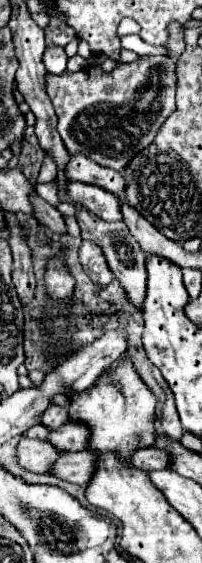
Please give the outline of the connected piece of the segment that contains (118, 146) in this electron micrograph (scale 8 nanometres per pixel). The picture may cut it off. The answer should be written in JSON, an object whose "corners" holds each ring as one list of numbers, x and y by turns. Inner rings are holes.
{"corners":[[180,24,170,26,170,40,166,44,172,56,142,56,132,64,118,64,110,74,104,74,100,66,86,66,80,72,62,72,58,76,48,74,48,96,54,104,58,116,58,134,70,154,84,154,86,158,98,162,100,166,124,172,134,154,142,152,154,140,160,126,174,112,174,92,176,92,176,60,184,50,184,28]]}

